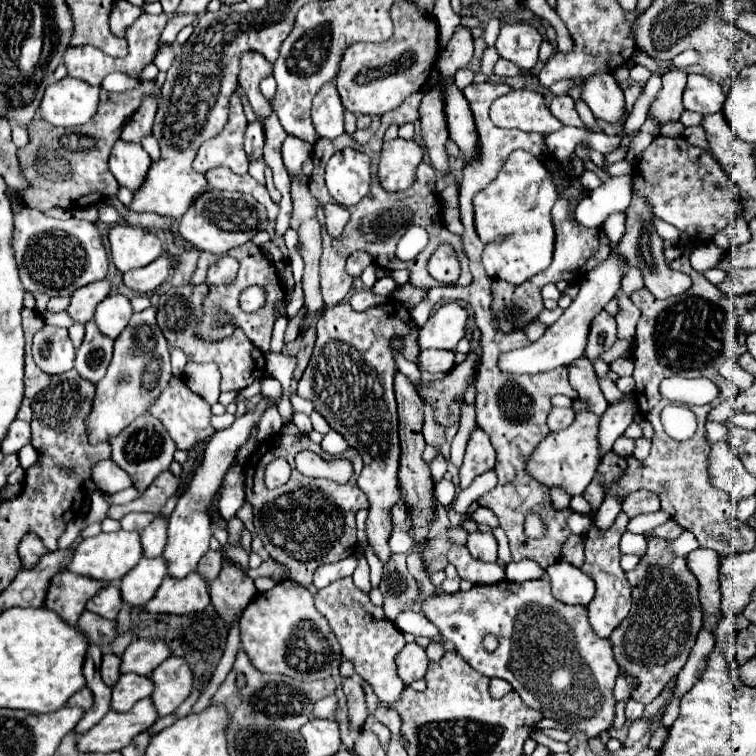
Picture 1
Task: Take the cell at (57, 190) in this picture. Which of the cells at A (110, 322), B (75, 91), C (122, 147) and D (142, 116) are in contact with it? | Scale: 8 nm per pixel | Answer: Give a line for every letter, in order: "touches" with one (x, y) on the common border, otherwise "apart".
A: apart
B: touches (73, 126)
C: touches (108, 165)
D: touches (136, 111)

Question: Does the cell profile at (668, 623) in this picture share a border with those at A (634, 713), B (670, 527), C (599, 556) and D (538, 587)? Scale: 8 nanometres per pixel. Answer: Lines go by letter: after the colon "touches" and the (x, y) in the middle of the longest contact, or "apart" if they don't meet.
A: touches (638, 701)
B: touches (660, 536)
C: touches (629, 608)
D: touches (612, 653)

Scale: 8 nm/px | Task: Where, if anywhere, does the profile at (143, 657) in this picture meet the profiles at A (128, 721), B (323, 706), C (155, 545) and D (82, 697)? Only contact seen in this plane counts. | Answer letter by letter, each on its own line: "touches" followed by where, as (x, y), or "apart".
A: apart
B: apart
C: apart
D: apart

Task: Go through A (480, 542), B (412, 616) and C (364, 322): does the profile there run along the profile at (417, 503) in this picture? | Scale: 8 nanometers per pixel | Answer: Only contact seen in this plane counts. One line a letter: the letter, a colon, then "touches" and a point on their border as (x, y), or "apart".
A: apart
B: apart
C: touches (398, 434)

